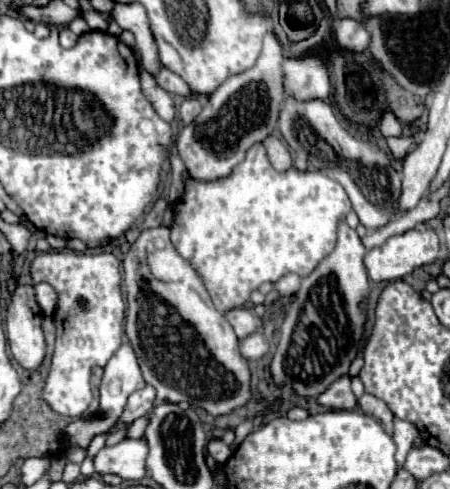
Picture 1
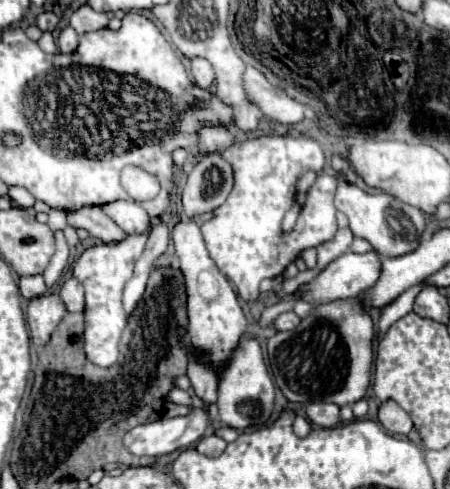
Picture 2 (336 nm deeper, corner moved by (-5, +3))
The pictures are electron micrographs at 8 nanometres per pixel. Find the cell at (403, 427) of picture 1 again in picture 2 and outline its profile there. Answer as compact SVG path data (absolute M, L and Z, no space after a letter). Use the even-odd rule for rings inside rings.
M396 401L380 403L378 421L394 435L408 435L410 429L414 427L408 413L404 413L404 409L400 409L400 405L396 405Z

